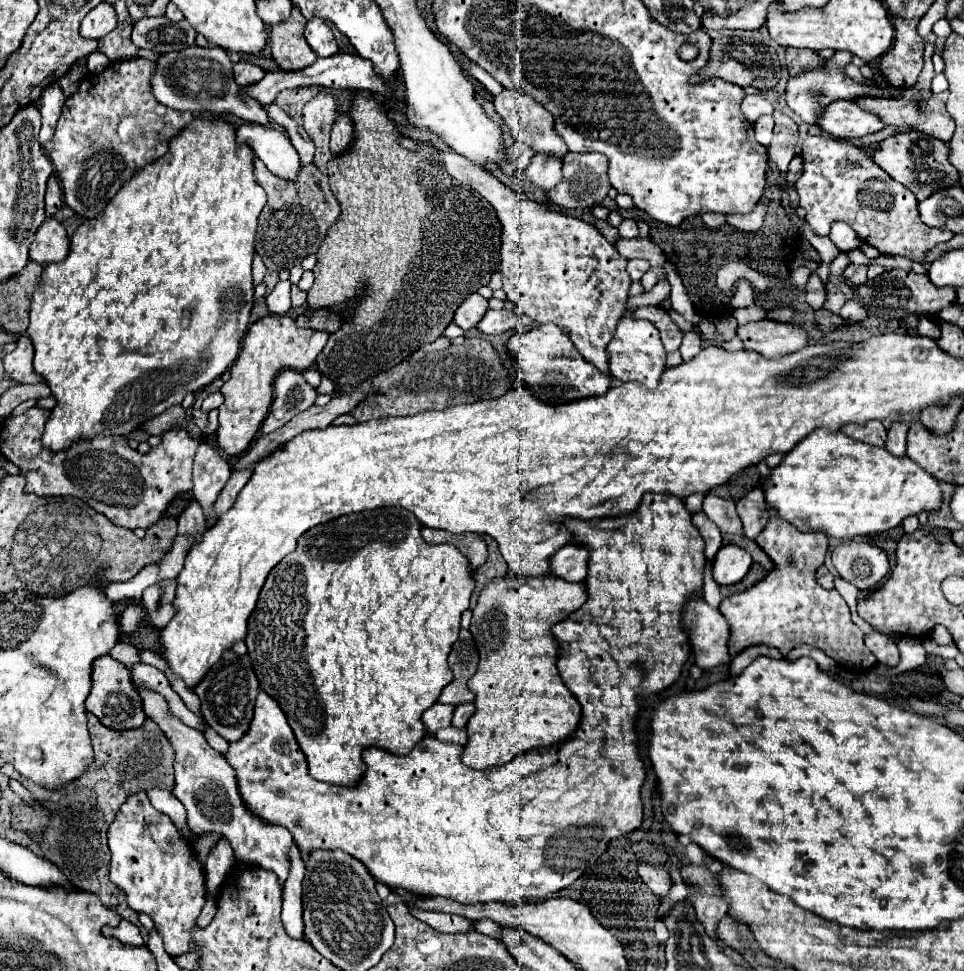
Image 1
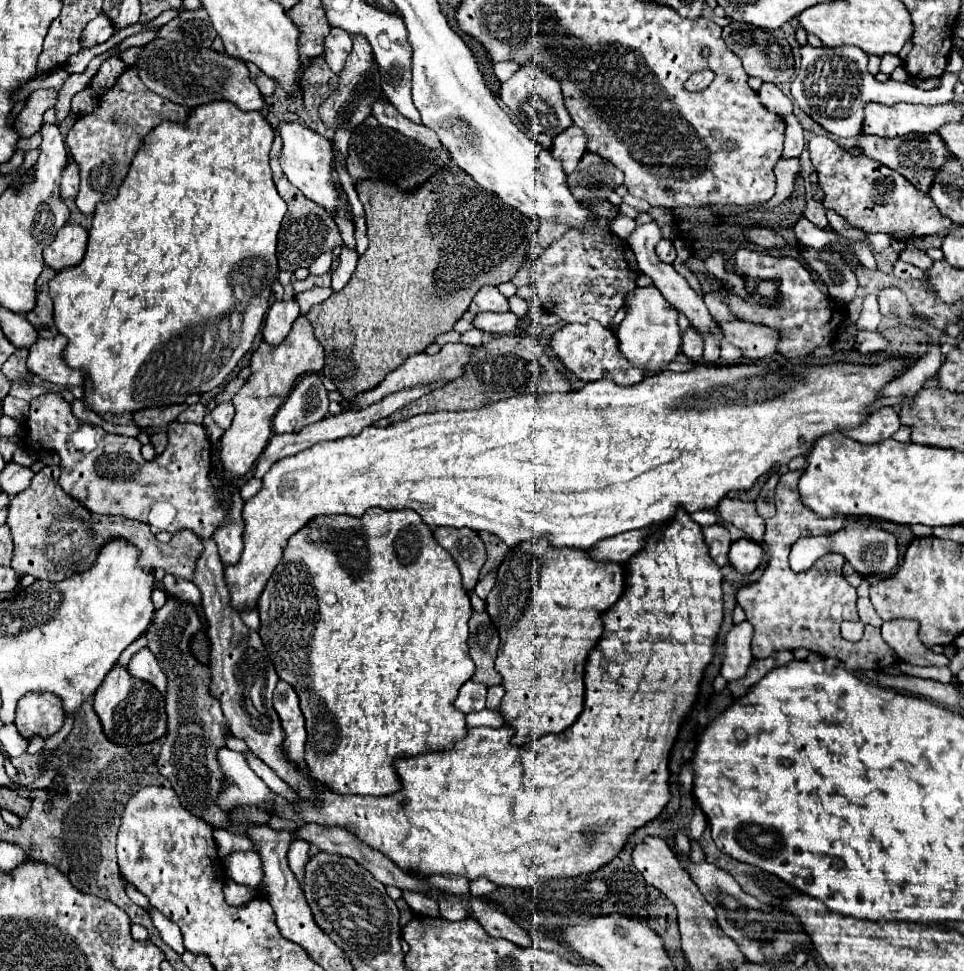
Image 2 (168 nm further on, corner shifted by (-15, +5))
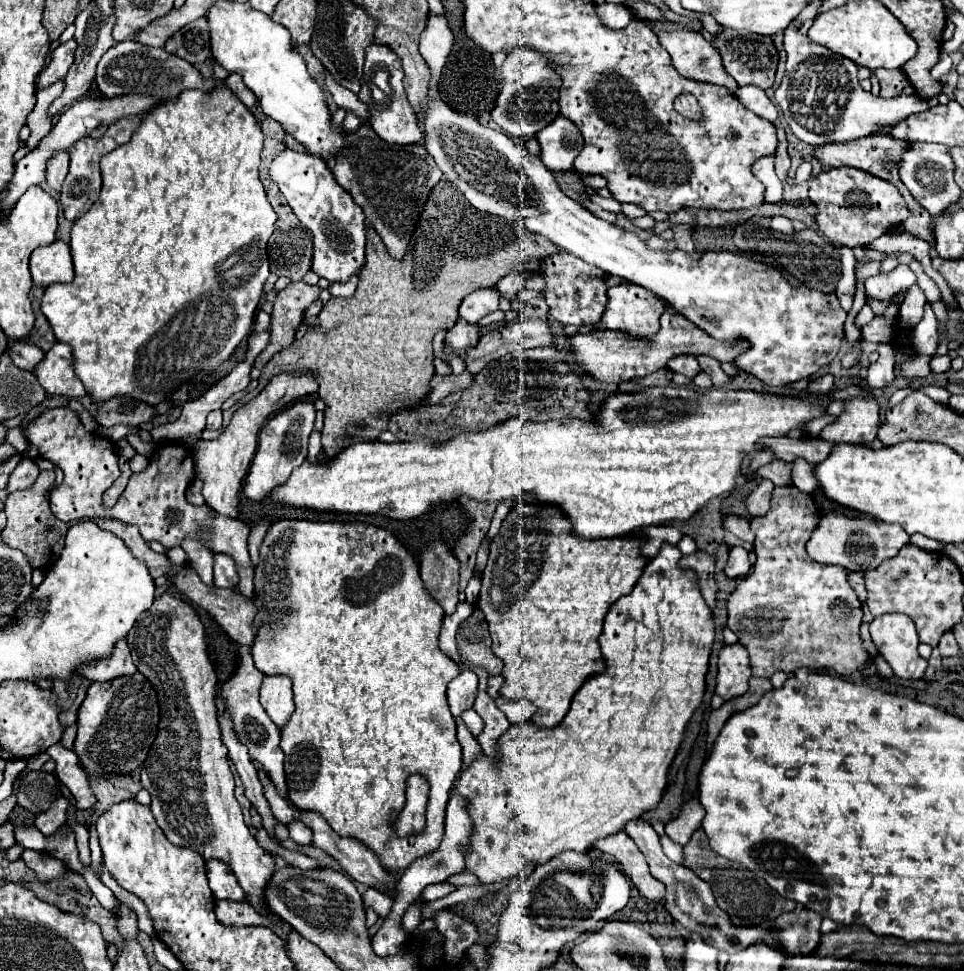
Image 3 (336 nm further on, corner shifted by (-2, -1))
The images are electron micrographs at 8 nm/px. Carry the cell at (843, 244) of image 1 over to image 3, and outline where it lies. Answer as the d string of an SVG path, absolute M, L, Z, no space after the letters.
M774 216L771 220L771 229L785 235L791 235L795 232L791 220L783 216Z

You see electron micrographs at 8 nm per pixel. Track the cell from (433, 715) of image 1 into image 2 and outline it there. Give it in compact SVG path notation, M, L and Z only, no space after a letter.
M467 681L467 683L459 689L459 695L457 695L457 699L453 701L453 707L459 709L461 713L481 711L481 709L485 709L485 695L487 695L487 687L485 687L485 685Z

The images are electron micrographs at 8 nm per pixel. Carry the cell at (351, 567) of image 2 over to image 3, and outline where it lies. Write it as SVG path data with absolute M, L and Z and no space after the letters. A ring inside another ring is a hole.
M282 519L268 527L266 537L260 545L260 563L256 567L254 575L254 599L258 607L256 625L258 635L252 645L252 657L254 665L266 673L266 675L288 675L294 683L294 705L296 711L288 719L286 727L280 729L280 745L286 755L284 759L284 773L286 773L286 787L288 787L288 801L300 809L300 811L314 811L320 813L328 825L340 835L340 837L354 837L356 841L364 843L388 869L390 873L406 871L410 863L416 859L432 853L438 849L438 843L444 835L444 813L446 803L450 797L450 789L456 783L456 777L462 771L462 747L456 739L456 723L448 709L446 701L446 685L448 681L458 675L460 667L446 657L438 647L438 635L442 627L442 607L424 591L424 583L420 579L420 571L412 555L398 543L396 537L392 537L388 531L368 525L368 523L338 523L338 521L302 521L302 519ZM410 775L422 775L426 777L430 785L428 805L426 805L426 827L418 835L410 837L398 837L394 831L394 821L398 813L402 811L402 805L406 801L406 781Z

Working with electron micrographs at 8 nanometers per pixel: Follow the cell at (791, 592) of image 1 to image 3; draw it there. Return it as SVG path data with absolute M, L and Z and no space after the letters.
M794 485L776 487L772 493L772 507L762 517L752 517L750 527L756 533L754 553L756 563L752 571L738 583L728 597L728 629L734 631L738 643L750 653L750 665L754 677L770 679L776 671L792 675L800 667L808 669L834 669L838 675L852 675L870 655L862 649L860 625L862 603L856 591L848 583L848 571L838 565L822 565L808 557L806 543L816 529L820 515L812 501L812 495L798 491Z

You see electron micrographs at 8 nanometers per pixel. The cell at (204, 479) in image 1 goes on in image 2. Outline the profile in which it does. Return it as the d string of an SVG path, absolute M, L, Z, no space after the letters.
M235 489L235 493L231 495L231 505L227 509L227 517L225 523L215 529L213 539L219 547L219 555L223 559L223 563L237 563L243 551L243 519L241 519L241 509L243 509L243 499L239 495L239 489Z

